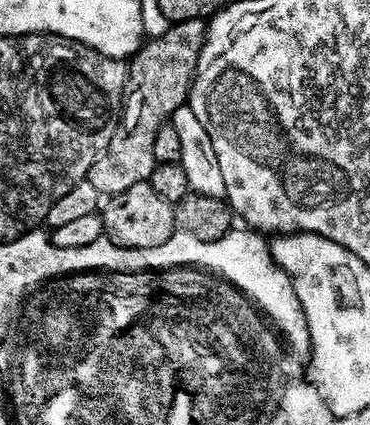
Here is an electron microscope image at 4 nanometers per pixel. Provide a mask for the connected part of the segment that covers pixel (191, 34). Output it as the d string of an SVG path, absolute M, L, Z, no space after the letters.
M205 19L173 22L162 36L148 38L132 55L128 62L120 126L98 160L94 160L86 179L96 189L97 195L126 192L126 188L131 188L133 184L151 179L157 164L154 160L154 136L158 136L158 128L169 125L174 111L187 103L205 33Z

